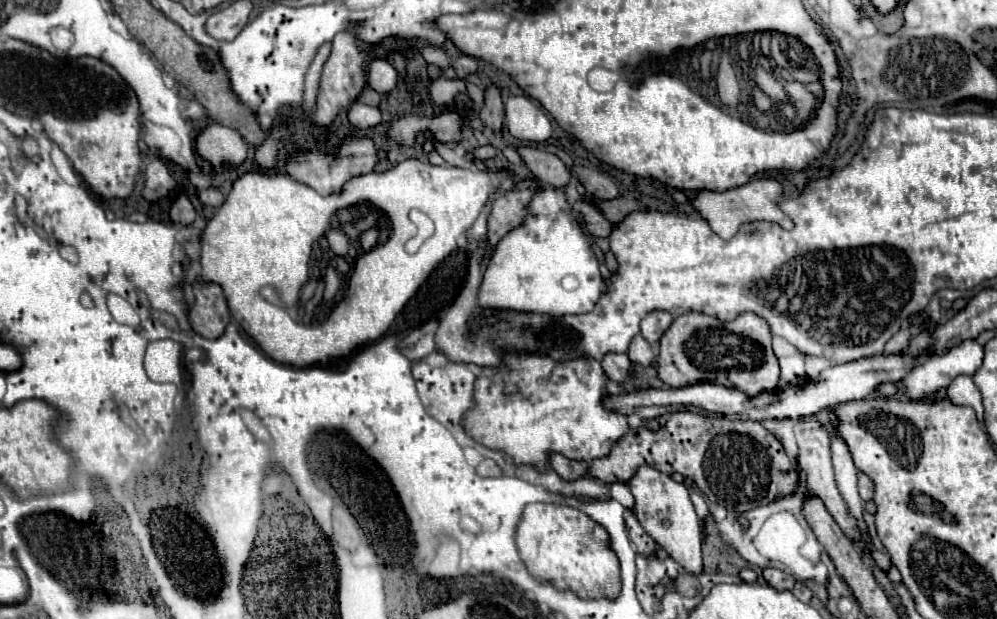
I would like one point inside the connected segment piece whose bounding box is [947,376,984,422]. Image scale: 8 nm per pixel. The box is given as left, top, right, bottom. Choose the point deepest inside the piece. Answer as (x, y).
(962, 391)

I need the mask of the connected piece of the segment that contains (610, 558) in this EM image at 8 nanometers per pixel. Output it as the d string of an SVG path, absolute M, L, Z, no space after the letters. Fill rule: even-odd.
M537 502L537 504L527 504L523 510L523 516L517 524L517 552L527 566L529 574L539 580L539 582L551 582L557 590L573 590L581 600L615 600L621 592L621 568L619 568L619 558L611 548L611 538L609 532L593 522L585 512L579 508L567 506L567 504L553 504L553 502Z

